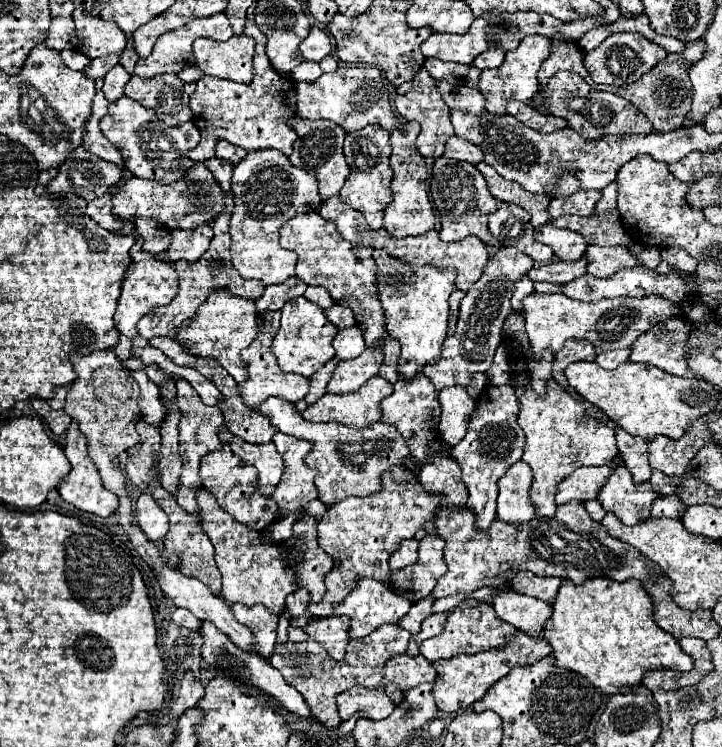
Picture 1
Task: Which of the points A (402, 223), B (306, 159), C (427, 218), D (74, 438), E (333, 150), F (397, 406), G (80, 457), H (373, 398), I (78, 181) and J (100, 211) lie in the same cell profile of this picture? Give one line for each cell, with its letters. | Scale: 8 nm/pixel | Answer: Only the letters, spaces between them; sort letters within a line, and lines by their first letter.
A C
B E
D G
F
H
I
J

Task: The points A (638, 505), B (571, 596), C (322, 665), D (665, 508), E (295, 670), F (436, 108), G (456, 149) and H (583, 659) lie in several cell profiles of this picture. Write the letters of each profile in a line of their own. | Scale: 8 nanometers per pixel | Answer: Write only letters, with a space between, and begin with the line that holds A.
A
B H
C E
D
F
G

